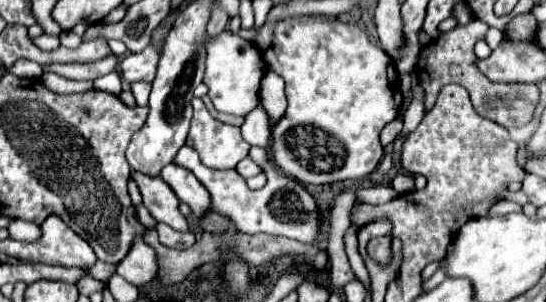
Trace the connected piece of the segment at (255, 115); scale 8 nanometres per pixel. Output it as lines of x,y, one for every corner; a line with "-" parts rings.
258,103
256,109
252,109
244,117
240,131
242,131
242,137
250,145
262,145
262,147
268,145
268,141
270,141
270,119
268,119
268,113
262,107
262,103

